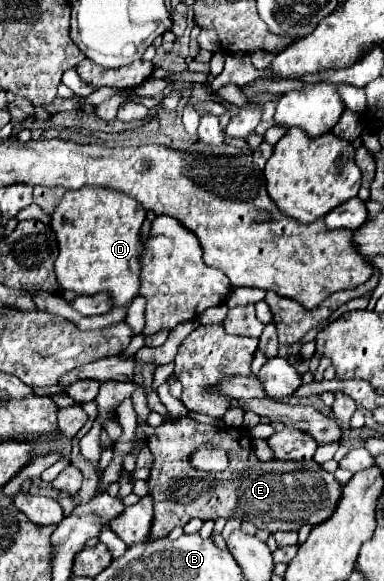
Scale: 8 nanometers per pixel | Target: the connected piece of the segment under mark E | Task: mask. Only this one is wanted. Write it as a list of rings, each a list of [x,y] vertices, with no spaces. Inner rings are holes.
[[[181,417],[181,419],[175,419],[175,421],[167,421],[167,423],[163,423],[149,439],[147,439],[147,447],[151,449],[151,453],[153,453],[153,467],[151,467],[151,475],[149,475],[149,479],[147,479],[147,485],[149,485],[149,493],[151,493],[151,497],[153,497],[153,501],[155,501],[155,515],[153,515],[153,523],[151,523],[151,531],[149,531],[149,539],[163,539],[163,537],[167,537],[169,535],[169,531],[173,529],[173,527],[183,527],[189,519],[193,519],[193,517],[199,517],[199,519],[203,519],[203,521],[209,521],[209,519],[219,519],[219,517],[223,517],[223,519],[239,519],[241,523],[243,521],[249,521],[249,523],[253,523],[257,529],[265,529],[265,531],[269,531],[269,533],[275,533],[275,531],[297,531],[301,525],[305,525],[305,523],[311,523],[311,525],[317,525],[317,521],[325,521],[329,515],[331,515],[331,509],[335,509],[335,501],[339,499],[339,489],[341,489],[341,485],[339,485],[339,481],[331,475],[331,473],[325,473],[323,471],[323,467],[319,465],[319,463],[315,463],[313,459],[311,461],[301,461],[301,463],[297,463],[297,461],[259,461],[257,457],[255,457],[255,453],[253,453],[253,445],[251,445],[251,439],[249,439],[249,433],[247,433],[247,429],[243,429],[243,427],[213,427],[213,425],[205,425],[205,423],[199,423],[199,421],[195,421],[195,419],[191,419],[191,417]],[[205,443],[211,443],[211,445],[215,445],[215,447],[221,447],[223,451],[227,451],[227,457],[229,457],[229,469],[227,469],[227,473],[231,473],[231,475],[235,475],[235,479],[229,479],[227,477],[227,481],[221,481],[221,479],[217,479],[215,475],[219,475],[219,473],[213,473],[213,471],[201,471],[201,469],[195,469],[193,465],[191,465],[191,455],[199,449],[199,445],[205,445]]]

